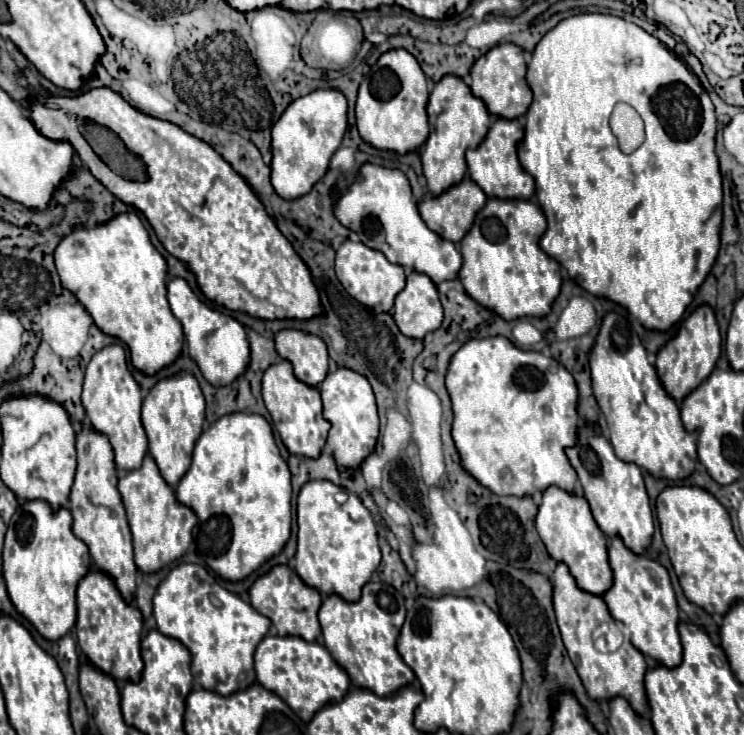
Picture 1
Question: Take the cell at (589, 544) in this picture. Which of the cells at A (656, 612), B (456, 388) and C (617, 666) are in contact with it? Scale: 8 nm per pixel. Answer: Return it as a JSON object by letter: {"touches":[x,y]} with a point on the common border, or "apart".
{"A":{"touches":[609,566]},"B":{"touches":[560,488]},"C":{"touches":[576,580]}}

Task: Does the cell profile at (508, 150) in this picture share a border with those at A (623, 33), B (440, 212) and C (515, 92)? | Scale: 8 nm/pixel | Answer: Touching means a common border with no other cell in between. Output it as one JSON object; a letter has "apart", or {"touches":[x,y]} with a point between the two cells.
{"A":{"touches":[522,166]},"B":{"touches":[477,184]},"C":{"touches":[506,116]}}

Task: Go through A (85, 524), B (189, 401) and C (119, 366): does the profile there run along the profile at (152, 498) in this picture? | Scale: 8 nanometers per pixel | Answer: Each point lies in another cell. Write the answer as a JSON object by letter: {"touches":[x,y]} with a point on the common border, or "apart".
{"A":{"touches":[127,521]},"B":{"touches":[160,470]},"C":{"touches":[137,467]}}

